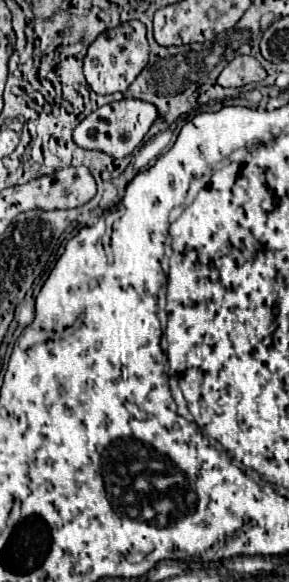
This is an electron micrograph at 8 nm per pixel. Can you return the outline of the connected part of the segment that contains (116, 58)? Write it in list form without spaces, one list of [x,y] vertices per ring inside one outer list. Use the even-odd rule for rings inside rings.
[[[138,20],[124,22],[116,28],[104,30],[88,48],[84,56],[84,76],[90,88],[96,94],[114,94],[124,92],[140,70],[148,62],[148,40],[146,40],[146,26]]]

